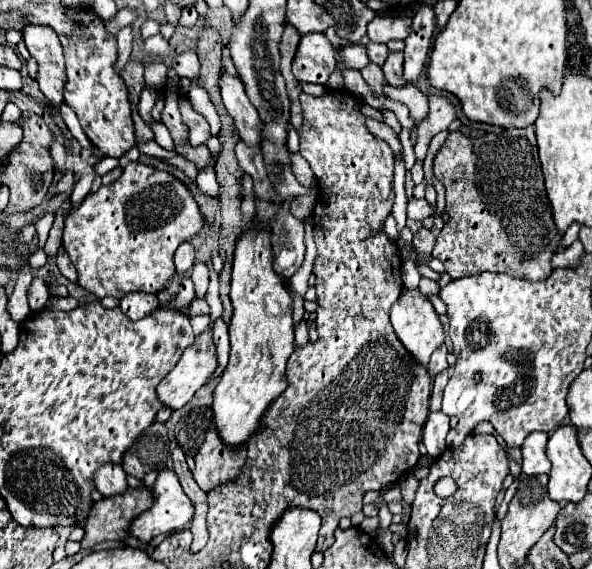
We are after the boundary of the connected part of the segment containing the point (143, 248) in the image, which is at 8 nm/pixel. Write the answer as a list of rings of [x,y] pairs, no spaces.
[[[130,161],[124,167],[124,173],[118,181],[110,185],[102,185],[96,193],[90,193],[78,211],[66,217],[66,227],[62,235],[62,245],[78,271],[78,283],[94,293],[98,299],[112,295],[114,299],[122,299],[132,291],[156,293],[166,281],[176,273],[174,269],[174,251],[180,243],[190,241],[206,227],[200,205],[196,203],[192,191],[168,171],[156,169],[154,165],[146,165],[142,161]]]

